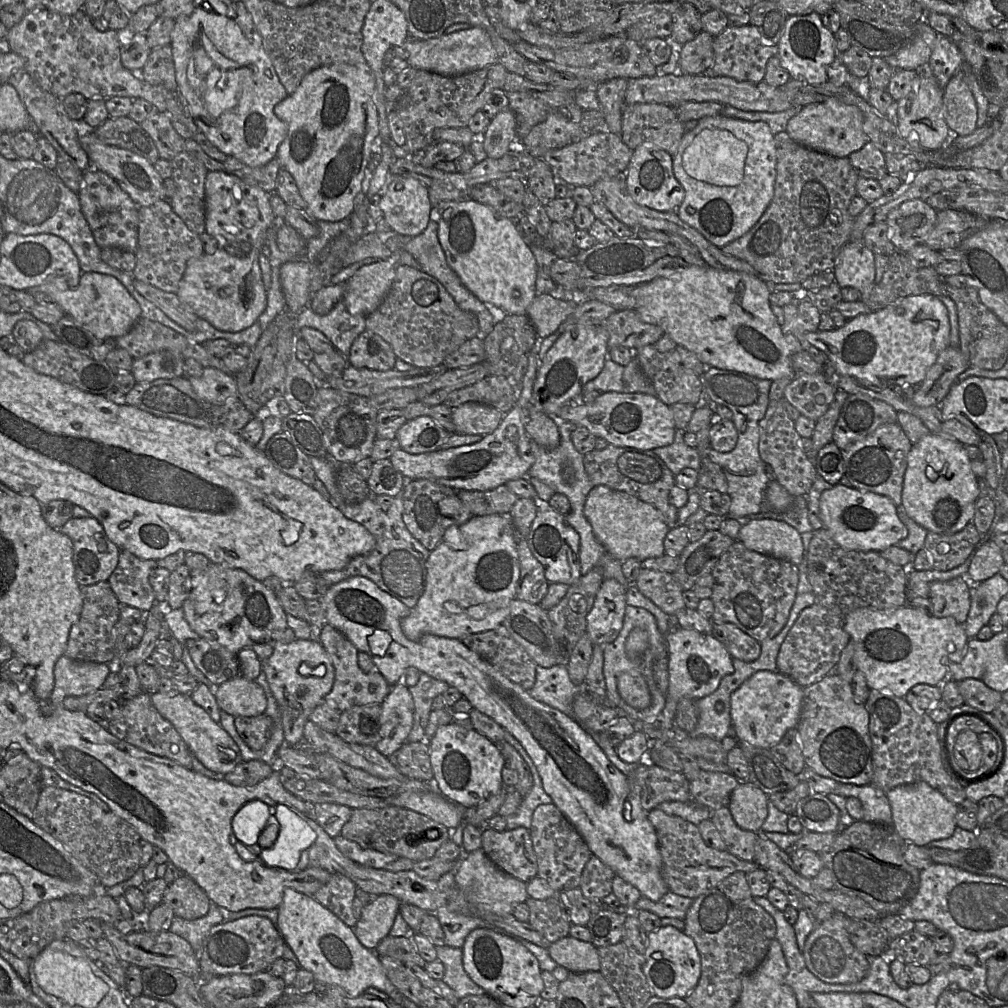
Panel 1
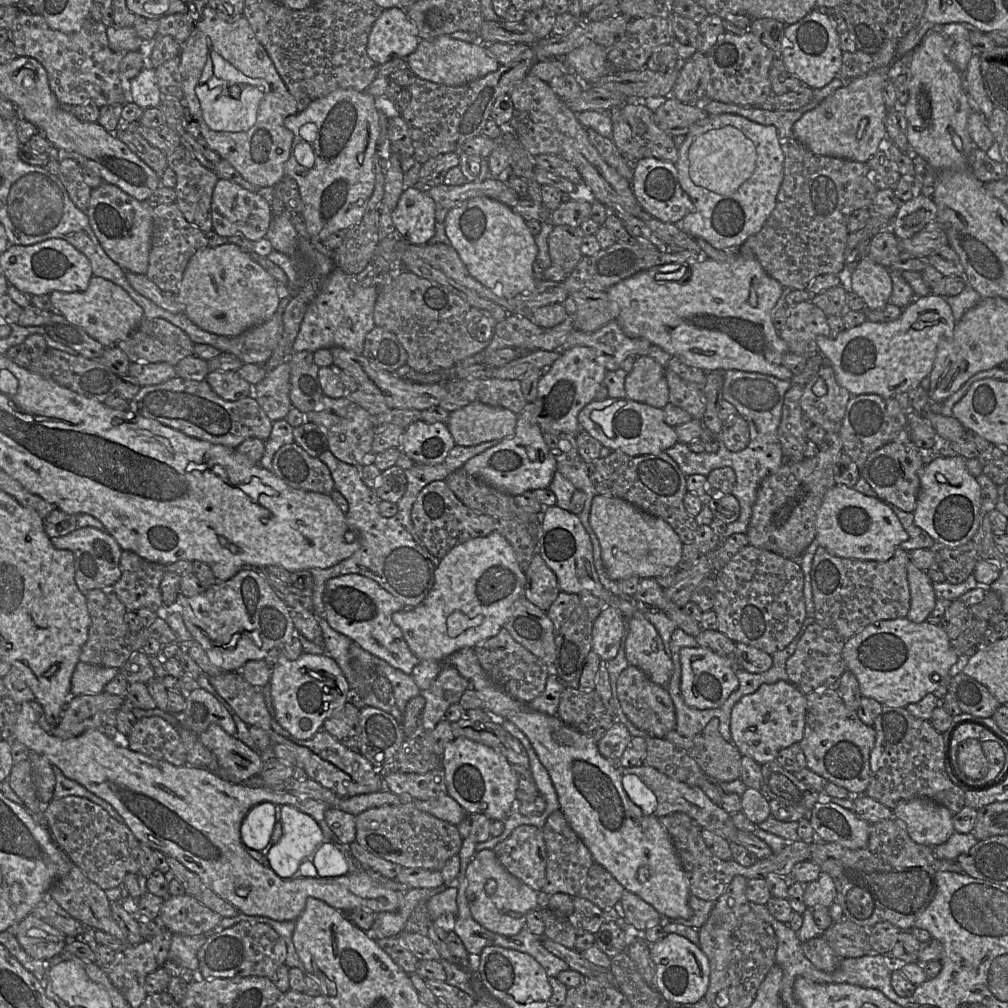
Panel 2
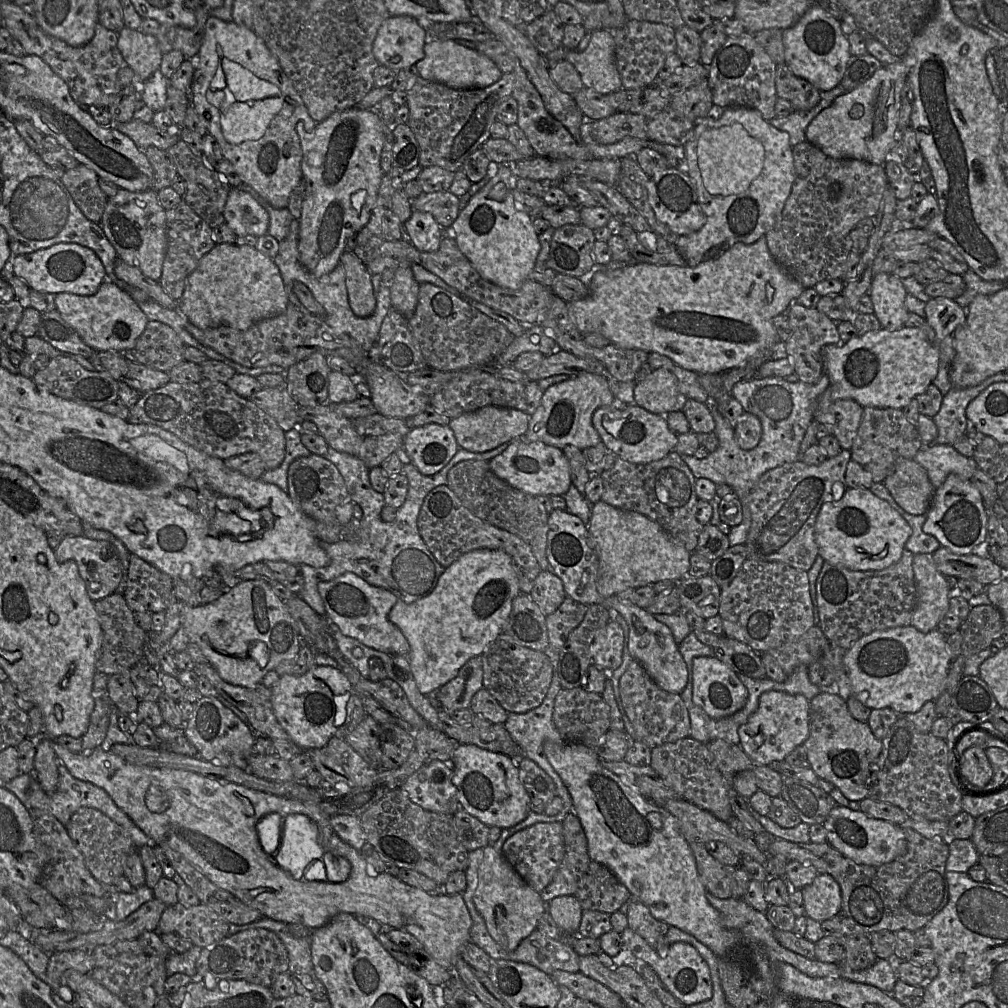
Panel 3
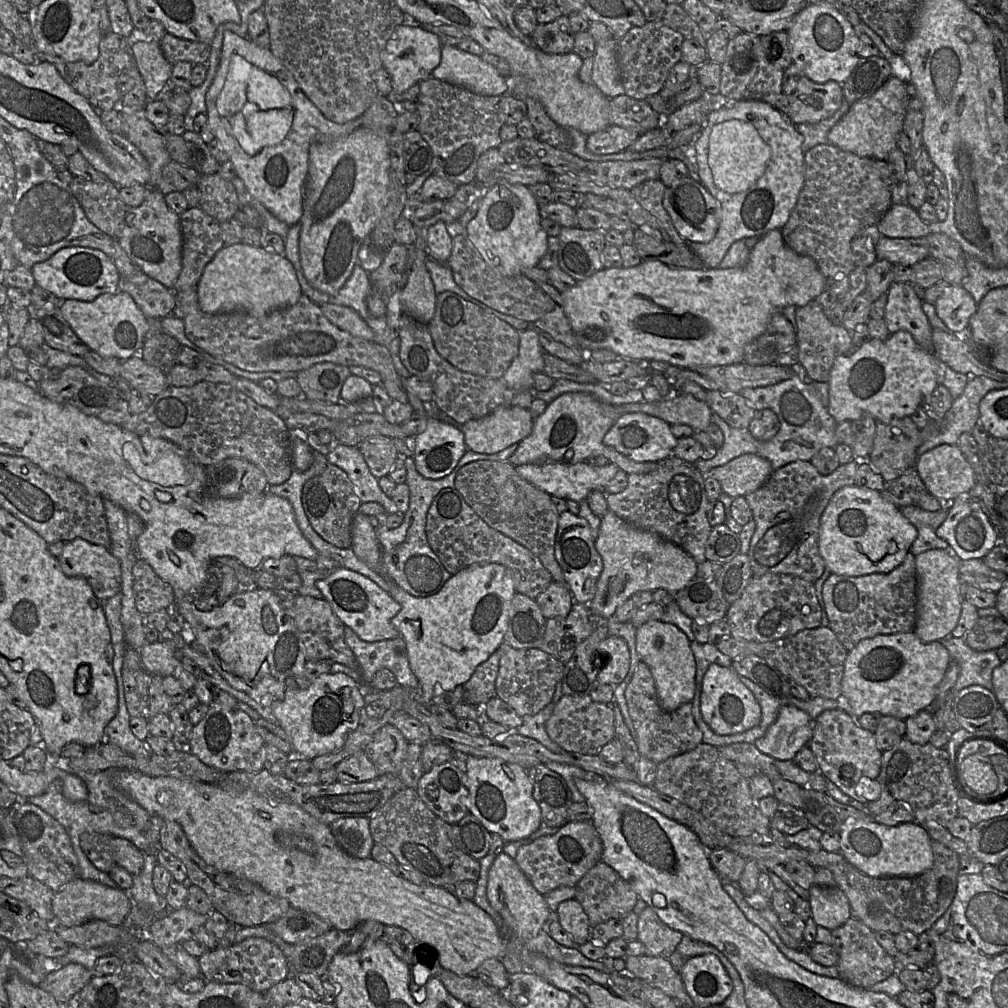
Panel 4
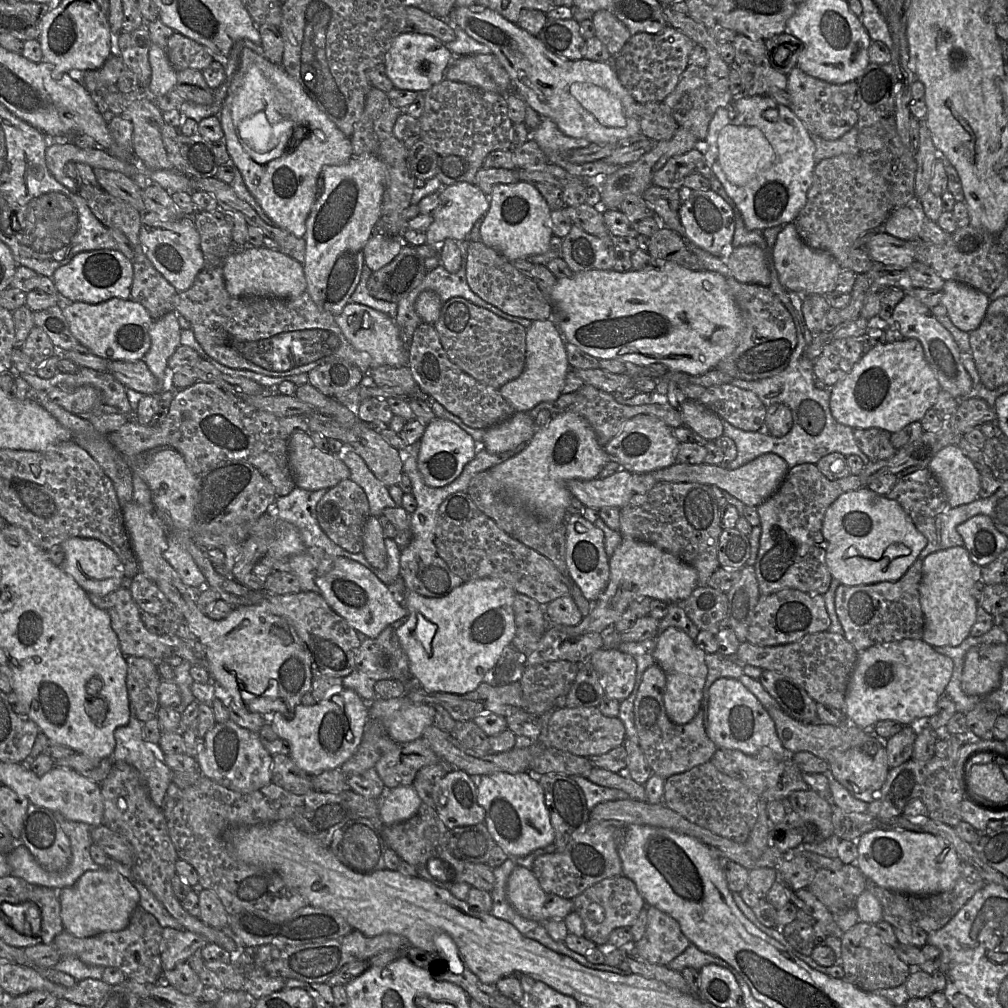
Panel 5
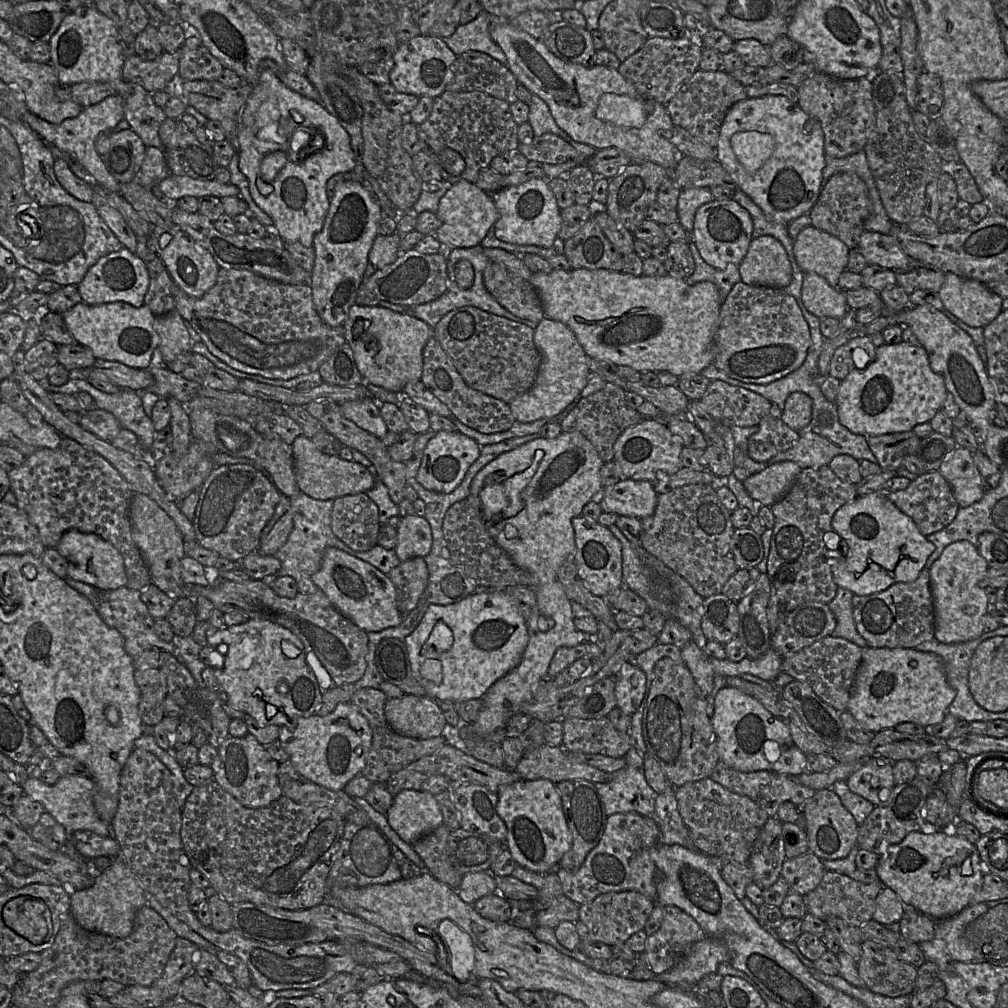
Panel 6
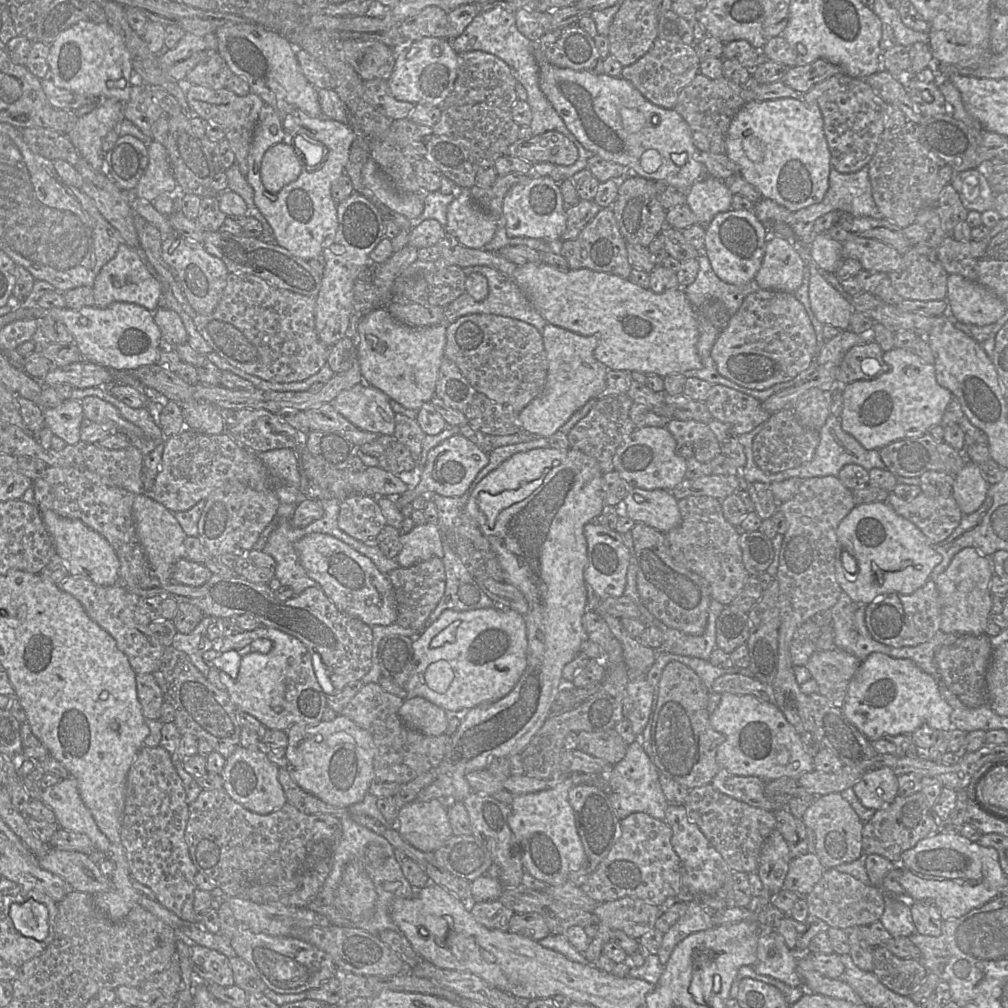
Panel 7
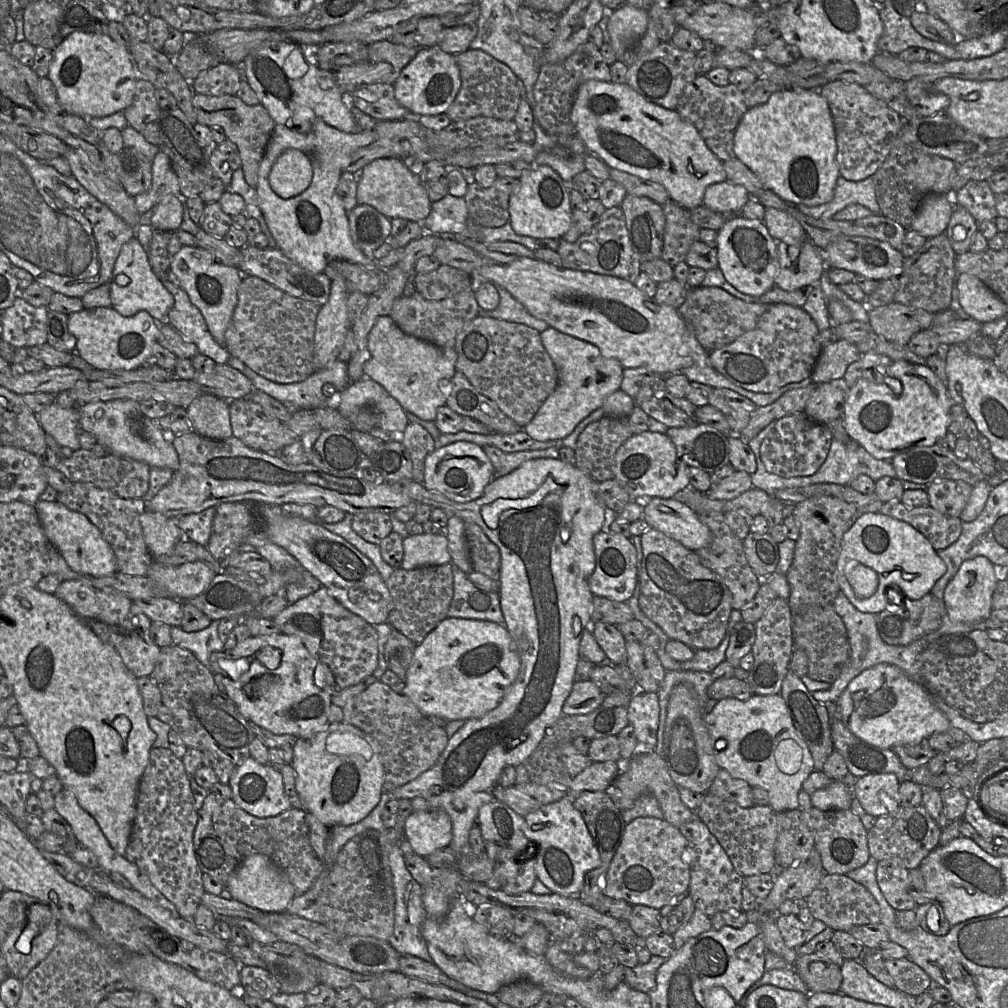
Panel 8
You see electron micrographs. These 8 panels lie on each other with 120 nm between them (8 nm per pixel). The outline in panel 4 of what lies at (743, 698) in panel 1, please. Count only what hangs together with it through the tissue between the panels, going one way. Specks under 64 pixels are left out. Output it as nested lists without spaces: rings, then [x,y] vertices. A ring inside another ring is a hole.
[[[782,705],[775,721],[765,734],[755,740],[754,745],[763,753],[779,760],[793,760],[795,755],[808,746],[813,735],[813,720],[803,710],[793,705]]]

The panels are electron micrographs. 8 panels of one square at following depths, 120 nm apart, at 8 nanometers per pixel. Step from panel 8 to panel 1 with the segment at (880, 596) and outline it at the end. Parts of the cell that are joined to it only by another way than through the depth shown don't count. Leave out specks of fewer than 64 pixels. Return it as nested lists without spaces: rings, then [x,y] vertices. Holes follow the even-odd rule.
[[[842,484],[833,485],[820,497],[823,528],[838,545],[848,550],[880,552],[904,539],[908,529],[899,519],[896,509],[897,506],[887,496]]]

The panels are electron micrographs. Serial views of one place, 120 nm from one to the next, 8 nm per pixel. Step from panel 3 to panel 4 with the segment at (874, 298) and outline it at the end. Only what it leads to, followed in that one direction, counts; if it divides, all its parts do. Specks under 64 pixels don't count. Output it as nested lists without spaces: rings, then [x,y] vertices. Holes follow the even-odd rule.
[[[893,282],[886,294],[887,304],[885,306],[883,319],[886,322],[887,328],[889,329],[891,334],[899,330],[907,331],[913,336],[914,340],[920,347],[933,354],[933,327],[929,323],[929,320],[922,309],[922,302],[924,300],[921,300],[921,298],[919,298],[912,284]]]

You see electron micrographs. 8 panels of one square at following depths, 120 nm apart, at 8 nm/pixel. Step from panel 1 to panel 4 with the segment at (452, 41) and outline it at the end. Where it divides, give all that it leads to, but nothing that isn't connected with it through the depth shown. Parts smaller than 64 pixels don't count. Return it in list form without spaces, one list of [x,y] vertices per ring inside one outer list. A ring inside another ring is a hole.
[[[447,45],[442,46],[440,63],[431,77],[485,96],[505,93],[511,82],[481,57]]]

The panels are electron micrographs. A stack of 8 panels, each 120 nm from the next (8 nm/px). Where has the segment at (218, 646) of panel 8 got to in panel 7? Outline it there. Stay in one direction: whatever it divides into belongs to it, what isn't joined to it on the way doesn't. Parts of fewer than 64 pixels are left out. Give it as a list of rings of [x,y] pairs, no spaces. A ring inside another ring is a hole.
[[[204,615],[202,621],[189,634],[177,632],[171,647],[188,655],[195,667],[207,678],[210,667],[203,660],[203,654],[214,647],[214,641],[207,637],[207,628],[216,624],[217,617]]]

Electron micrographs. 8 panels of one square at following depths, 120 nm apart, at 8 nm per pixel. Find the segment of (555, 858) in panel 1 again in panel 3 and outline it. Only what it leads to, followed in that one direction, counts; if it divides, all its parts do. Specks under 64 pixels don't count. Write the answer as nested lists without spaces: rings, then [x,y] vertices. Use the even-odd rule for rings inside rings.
[[[574,812],[567,813],[562,827],[565,855],[551,883],[540,892],[545,903],[558,896],[574,895],[591,862],[578,816]]]

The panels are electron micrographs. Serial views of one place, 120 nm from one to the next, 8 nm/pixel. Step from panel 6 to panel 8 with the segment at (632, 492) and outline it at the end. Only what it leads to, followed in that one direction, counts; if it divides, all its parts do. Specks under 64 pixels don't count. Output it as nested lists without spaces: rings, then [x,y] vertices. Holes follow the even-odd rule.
[[[650,498],[644,505],[642,519],[689,550],[704,548],[712,539],[709,528],[700,521],[698,514],[676,498]]]

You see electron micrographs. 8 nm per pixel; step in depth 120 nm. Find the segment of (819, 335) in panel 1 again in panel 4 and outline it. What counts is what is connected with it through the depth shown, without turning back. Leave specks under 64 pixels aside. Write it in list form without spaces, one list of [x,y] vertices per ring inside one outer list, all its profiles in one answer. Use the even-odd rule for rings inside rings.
[[[950,285],[934,303],[937,315],[954,333],[968,331],[977,306],[972,295],[961,285]],[[899,330],[885,340],[871,338],[851,355],[834,360],[828,381],[828,413],[837,423],[864,416],[879,422],[910,417],[939,385],[937,361],[907,331]]]

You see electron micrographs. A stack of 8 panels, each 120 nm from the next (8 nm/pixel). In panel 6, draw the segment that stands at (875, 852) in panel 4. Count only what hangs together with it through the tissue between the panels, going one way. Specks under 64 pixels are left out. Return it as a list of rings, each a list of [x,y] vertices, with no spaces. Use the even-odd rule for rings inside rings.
[[[942,829],[934,833],[910,832],[900,843],[889,846],[875,867],[880,882],[891,888],[905,906],[912,906],[934,920],[942,920],[960,913],[972,905],[972,899],[983,883],[985,867],[975,844],[966,838],[954,834],[951,829]]]

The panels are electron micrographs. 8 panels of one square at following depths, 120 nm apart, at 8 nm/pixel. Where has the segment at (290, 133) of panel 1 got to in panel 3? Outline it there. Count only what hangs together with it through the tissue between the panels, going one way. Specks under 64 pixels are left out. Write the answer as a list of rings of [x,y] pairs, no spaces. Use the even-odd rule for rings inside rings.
[[[358,107],[338,111],[318,122],[311,132],[305,130],[302,121],[296,125],[302,148],[302,180],[306,182],[306,194],[299,220],[298,251],[302,265],[316,277],[330,273],[344,252],[346,240],[368,223],[377,201],[382,181],[381,153],[383,149],[383,121],[378,111]]]

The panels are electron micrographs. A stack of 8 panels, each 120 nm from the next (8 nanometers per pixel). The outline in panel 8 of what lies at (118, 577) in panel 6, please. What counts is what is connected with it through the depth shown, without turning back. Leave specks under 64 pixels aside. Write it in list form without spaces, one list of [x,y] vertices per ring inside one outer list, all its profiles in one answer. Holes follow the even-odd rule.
[[[38,501],[35,509],[43,532],[72,570],[83,575],[103,577],[118,571],[117,558],[101,531],[84,514],[57,501]]]

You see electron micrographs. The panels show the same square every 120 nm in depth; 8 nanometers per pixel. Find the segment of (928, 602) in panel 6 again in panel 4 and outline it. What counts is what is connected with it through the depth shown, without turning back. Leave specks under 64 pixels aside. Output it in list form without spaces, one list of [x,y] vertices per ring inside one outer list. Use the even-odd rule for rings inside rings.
[[[909,551],[904,561],[889,573],[873,573],[849,577],[832,573],[822,589],[829,628],[846,650],[851,651],[860,641],[877,635],[914,632],[917,615],[917,571],[915,556]]]

